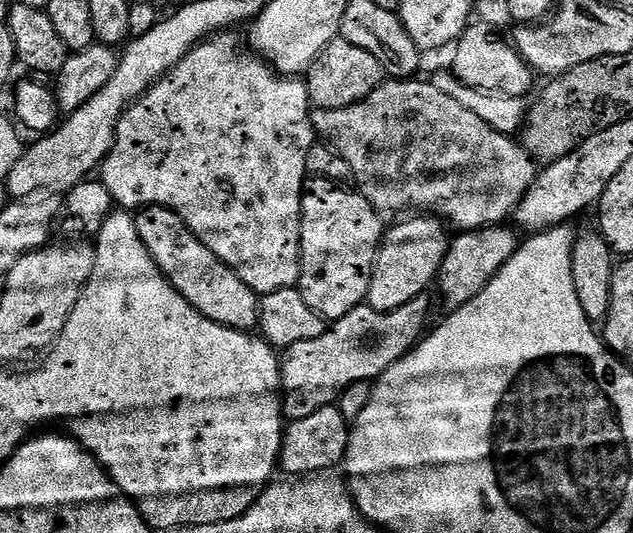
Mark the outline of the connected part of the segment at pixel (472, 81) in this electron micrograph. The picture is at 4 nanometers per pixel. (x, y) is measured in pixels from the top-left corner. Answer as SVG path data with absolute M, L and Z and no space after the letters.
M468 24L467 30L454 42L455 58L452 59L450 68L455 78L486 93L526 98L531 89L533 71L521 59L510 40L502 41L489 26L475 24Z

